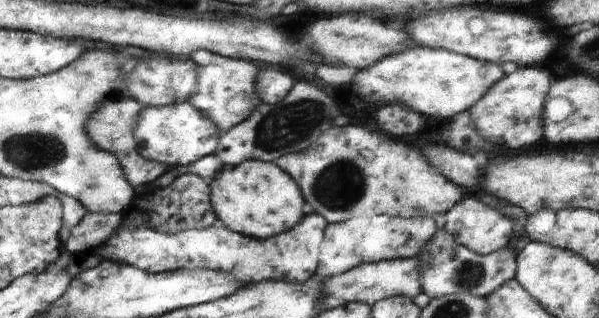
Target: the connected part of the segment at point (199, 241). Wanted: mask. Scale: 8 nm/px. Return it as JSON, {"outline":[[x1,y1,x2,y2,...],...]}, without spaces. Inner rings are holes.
{"outline":[[311,211,305,213,301,225,267,240,246,237,218,224,201,230,182,230,175,234,161,233,151,226,134,226,132,217,125,217,122,227,97,253,104,260,123,263,138,269,161,274,176,270,211,269,231,274,237,282,257,284,266,280,284,280,304,283,316,273,319,247,324,237,327,222]]}

